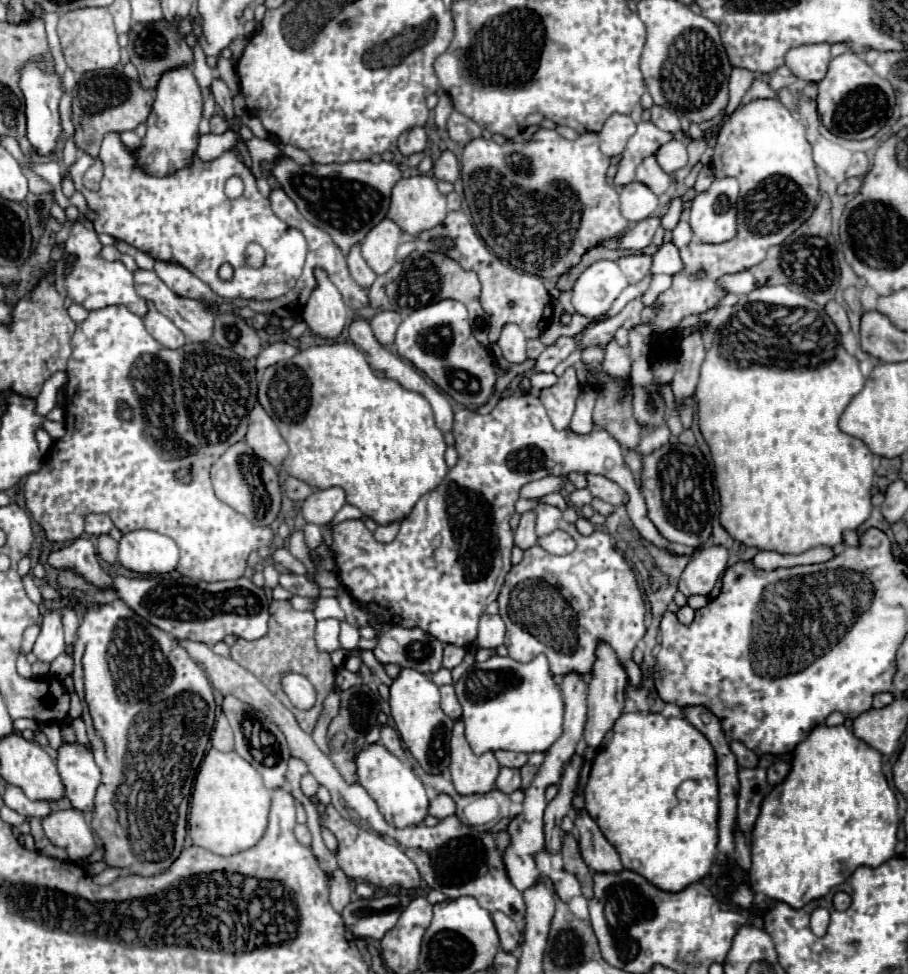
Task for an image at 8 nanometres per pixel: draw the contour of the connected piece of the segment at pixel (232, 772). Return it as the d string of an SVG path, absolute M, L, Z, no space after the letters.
M210 749L200 765L188 813L188 829L194 845L216 855L234 855L254 847L268 825L270 795L262 775L246 759L238 757L236 751L222 753Z

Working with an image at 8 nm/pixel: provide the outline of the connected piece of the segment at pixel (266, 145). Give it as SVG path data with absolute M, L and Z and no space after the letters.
M256 139L244 141L252 159L251 172L256 178L263 176L262 162L274 161L276 157L282 157L282 151L270 141L270 139Z

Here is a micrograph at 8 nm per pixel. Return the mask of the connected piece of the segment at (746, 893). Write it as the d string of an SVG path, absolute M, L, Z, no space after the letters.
M738 885L732 893L730 893L730 899L742 907L742 909L748 909L752 905L752 891L748 889L748 885Z

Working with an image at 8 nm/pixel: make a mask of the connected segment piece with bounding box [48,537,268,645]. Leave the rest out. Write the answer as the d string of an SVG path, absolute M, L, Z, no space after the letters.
M84 537L76 539L60 551L50 553L48 563L56 569L74 569L98 589L114 589L116 597L124 601L124 605L128 605L130 609L134 609L134 613L176 639L194 639L204 641L206 645L214 645L230 633L252 641L260 639L268 631L268 595L262 587L256 587L246 577L216 583L194 581L180 575L158 575L140 579L112 577L102 571L96 559L94 545Z

